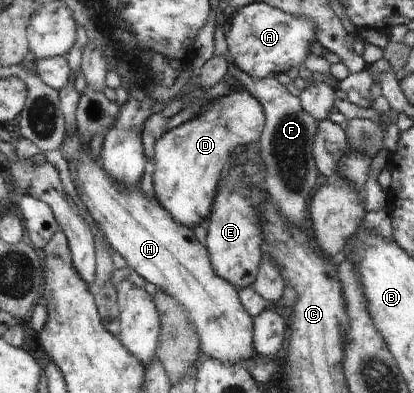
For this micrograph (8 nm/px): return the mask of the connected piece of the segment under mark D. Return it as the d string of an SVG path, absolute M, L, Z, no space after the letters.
M240 87L230 88L225 94L210 100L206 103L203 111L199 111L196 115L195 119L181 123L178 127L163 133L155 141L153 153L149 156L150 161L153 161L150 173L155 199L177 223L181 223L189 229L199 225L209 215L217 185L232 156L243 147L255 145L264 127L264 114L261 105Z

